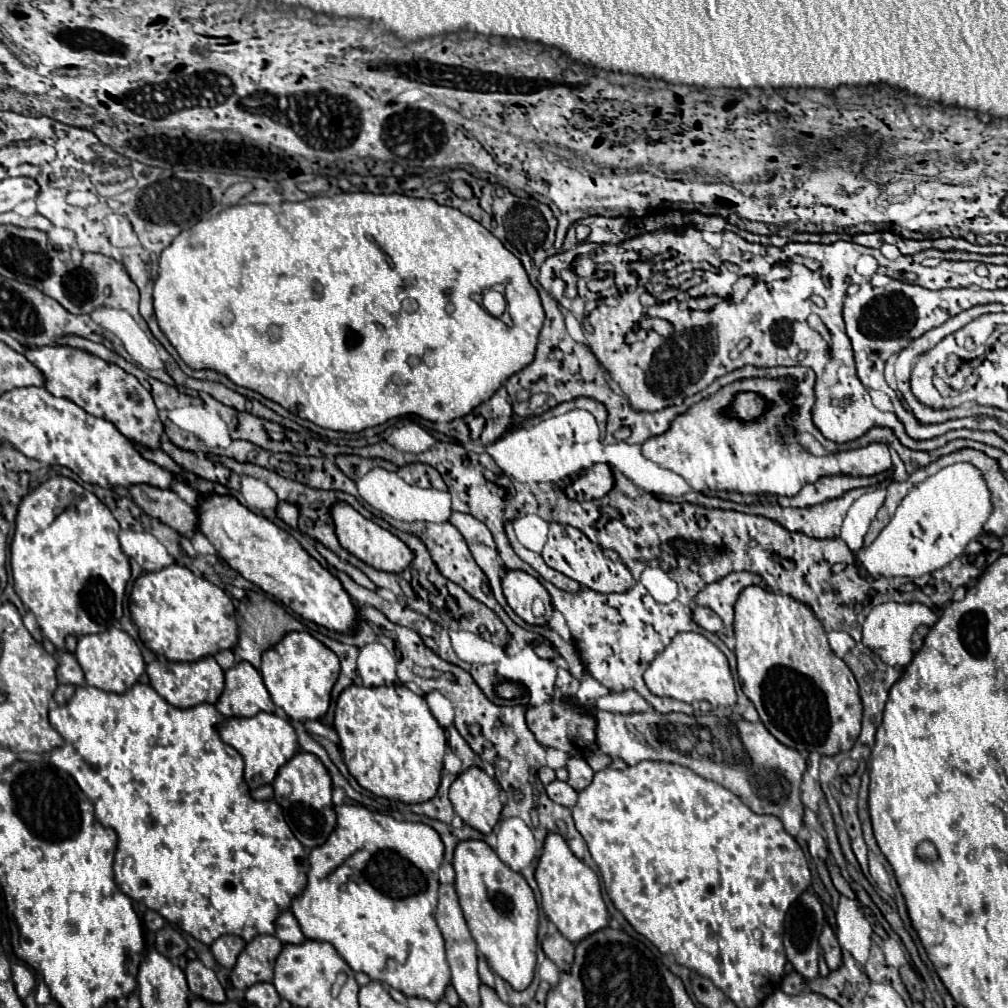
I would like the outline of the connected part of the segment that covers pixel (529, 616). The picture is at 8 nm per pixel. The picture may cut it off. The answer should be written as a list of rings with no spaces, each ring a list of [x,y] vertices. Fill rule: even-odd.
[[[507,569],[503,579],[501,579],[501,587],[503,587],[503,595],[509,603],[509,607],[527,623],[531,625],[539,625],[539,623],[549,623],[553,605],[551,605],[551,597],[547,593],[547,589],[539,583],[537,577],[521,571],[521,569]],[[539,597],[545,603],[545,615],[543,617],[535,617],[531,611],[531,603],[533,599]]]

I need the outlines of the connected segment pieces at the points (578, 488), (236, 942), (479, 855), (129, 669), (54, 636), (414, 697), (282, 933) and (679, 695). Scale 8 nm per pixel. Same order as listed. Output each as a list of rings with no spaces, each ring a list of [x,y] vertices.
[[[597,463],[595,467],[579,475],[579,479],[575,479],[573,485],[565,489],[565,493],[567,497],[577,501],[593,501],[607,495],[613,489],[613,485],[615,477],[611,467],[607,467],[607,463]]]
[[[221,935],[211,945],[211,951],[213,951],[217,963],[229,971],[235,965],[235,959],[243,951],[243,947],[245,947],[245,941],[239,935]]]
[[[461,841],[455,847],[453,869],[459,903],[479,953],[487,957],[493,973],[503,977],[513,989],[529,987],[537,961],[535,951],[539,913],[531,887],[523,875],[511,871],[485,841]]]
[[[111,627],[103,633],[81,635],[77,639],[75,657],[85,673],[87,685],[103,689],[103,691],[125,693],[133,683],[137,683],[139,675],[145,671],[145,661],[143,661],[141,649],[133,641],[133,637],[129,633],[125,633],[123,629],[115,629],[115,627]]]
[[[69,477],[47,479],[19,503],[11,541],[13,587],[25,607],[35,613],[43,635],[53,641],[57,649],[65,647],[67,635],[79,635],[77,619],[83,591],[111,589],[113,579],[123,583],[125,595],[131,569],[115,531],[121,529],[111,511],[91,491]]]
[[[401,683],[381,685],[381,687],[351,685],[339,695],[333,727],[339,735],[339,747],[343,753],[343,761],[349,773],[357,779],[357,783],[363,789],[371,791],[377,797],[395,799],[403,803],[425,803],[431,797],[435,797],[437,787],[441,783],[447,737],[445,737],[443,727],[431,715],[427,701],[421,695],[413,693]]]
[[[283,911],[277,919],[275,919],[275,935],[283,941],[283,943],[303,943],[305,937],[301,933],[301,927],[297,923],[297,919],[291,915],[291,911]]]
[[[679,633],[673,641],[653,659],[645,671],[645,683],[651,693],[659,697],[671,697],[677,701],[709,701],[713,707],[735,705],[737,693],[729,671],[727,657],[701,633]]]

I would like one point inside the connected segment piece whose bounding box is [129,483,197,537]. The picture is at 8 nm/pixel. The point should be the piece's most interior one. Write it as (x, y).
(163, 504)

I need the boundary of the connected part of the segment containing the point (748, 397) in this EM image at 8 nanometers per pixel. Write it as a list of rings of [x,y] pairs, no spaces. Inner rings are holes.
[[[743,391],[743,393],[735,393],[731,399],[731,405],[725,409],[733,419],[741,419],[741,421],[753,421],[757,417],[761,417],[765,411],[769,409],[769,403],[753,393],[753,391]]]

